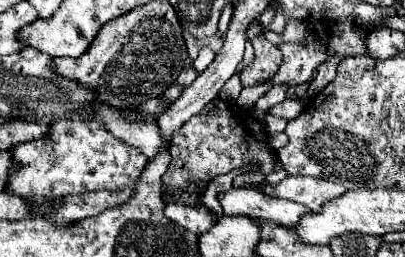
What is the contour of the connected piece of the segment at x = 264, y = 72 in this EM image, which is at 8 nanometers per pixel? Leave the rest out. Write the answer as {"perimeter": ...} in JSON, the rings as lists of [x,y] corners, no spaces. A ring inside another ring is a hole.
{"perimeter":[[[264,35],[254,37],[252,47],[254,47],[254,59],[240,73],[240,79],[242,79],[244,87],[264,83],[266,79],[270,79],[278,71],[278,67],[282,63],[282,53],[278,51],[276,45],[266,41]]]}

